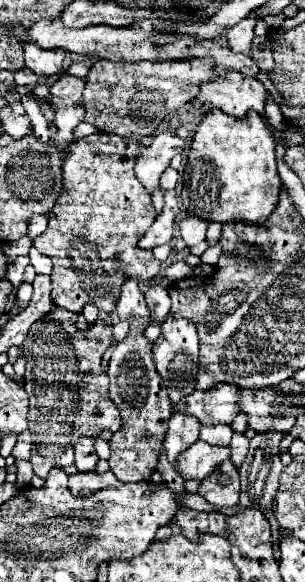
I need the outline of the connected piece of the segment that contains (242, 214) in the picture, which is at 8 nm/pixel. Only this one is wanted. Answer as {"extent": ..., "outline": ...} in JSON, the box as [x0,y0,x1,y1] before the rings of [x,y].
{"extent":[181,111,281,225],"outline":[[[209,111],[197,125],[183,171],[181,201],[187,213],[205,221],[243,221],[263,225],[277,205],[281,179],[275,161],[275,141],[271,127],[255,111],[243,119]]]}

